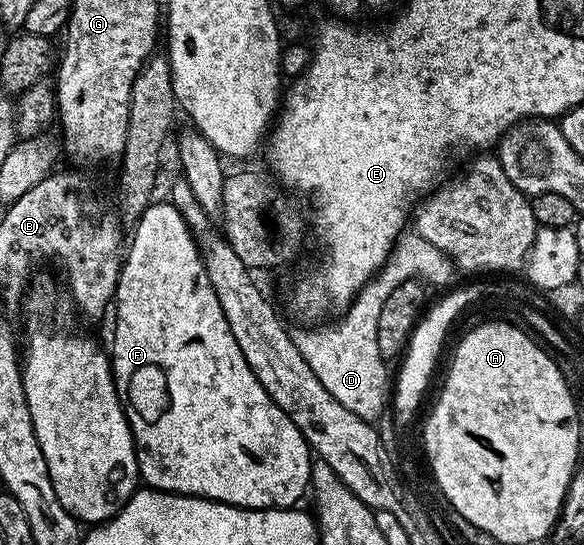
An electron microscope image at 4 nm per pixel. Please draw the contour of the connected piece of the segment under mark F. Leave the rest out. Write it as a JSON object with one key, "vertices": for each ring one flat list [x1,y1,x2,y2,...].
{"vertices":[[170,200,152,201,149,208,145,208,145,212,141,216,141,220,133,227,132,236,129,238,129,245,125,250,123,267,119,273,119,283,115,289,115,297,113,299,113,314,115,310,115,335,111,338,111,346,109,345,109,357,111,360,111,372,115,376,115,390,119,393,119,400,123,404,123,410,127,414,127,423,131,429,131,435,135,437,135,455,139,461,140,479,150,489,161,490,164,494,184,494,185,496,193,496,194,498,208,498,214,502,224,502,230,506,237,508,245,508,246,510,290,510,298,507,299,502,303,498,303,493,308,493,311,484,311,467,313,465,313,451,308,446,305,436,301,436,301,432,297,428,297,424,293,424,293,420,289,420,289,416,285,416,285,412,278,406,269,396,269,392,265,392,265,388,261,384,261,380,257,380,257,376,253,376,253,368,249,368,249,364,245,364,245,356,241,356,241,348,237,348,237,340,233,340,233,332,229,332,229,320,225,320,225,312,221,312,221,300,217,300,217,292,213,292,213,284,209,284,209,276,205,272,205,264,203,258,199,255,199,245,195,243,195,237,191,235,191,229,185,224,185,220,181,216,181,212,177,212,177,208]]}

